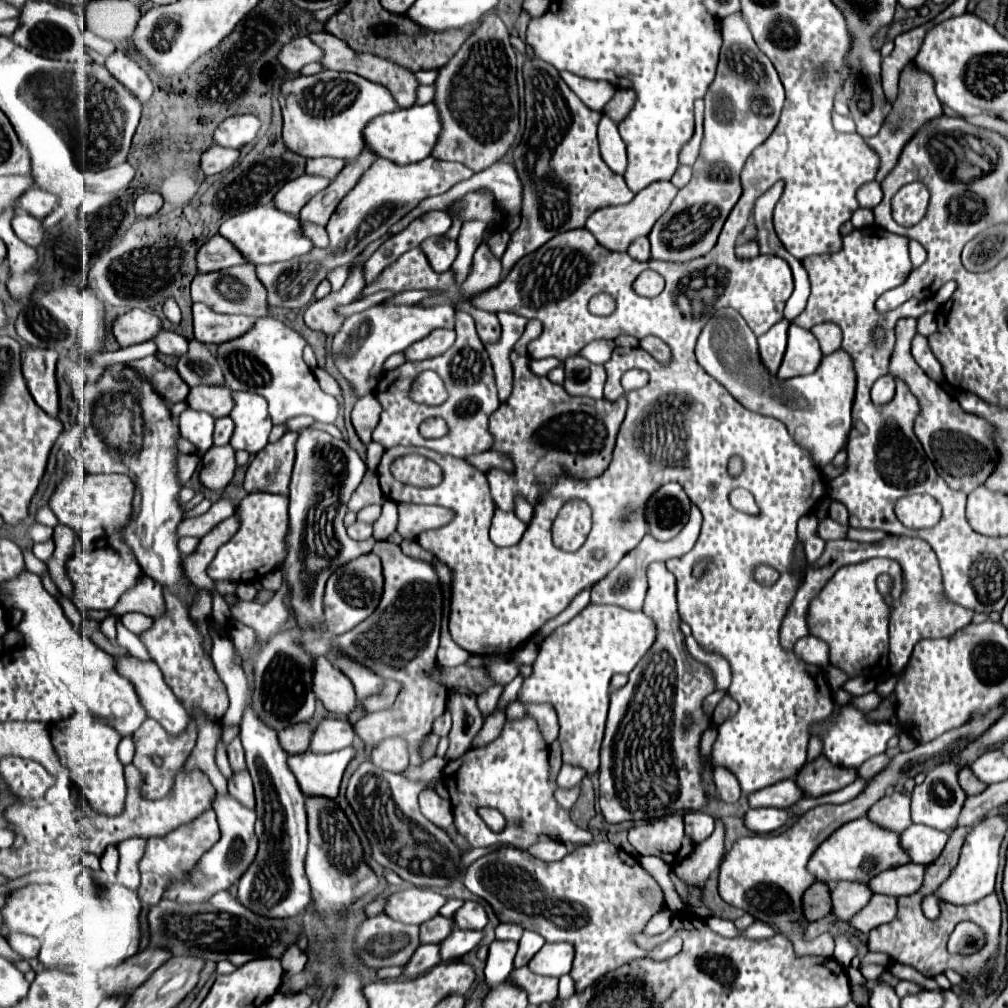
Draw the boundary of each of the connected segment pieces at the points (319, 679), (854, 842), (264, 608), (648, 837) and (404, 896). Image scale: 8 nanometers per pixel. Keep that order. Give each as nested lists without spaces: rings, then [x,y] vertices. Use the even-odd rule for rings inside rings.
[[[326,656],[314,658],[314,694],[330,712],[350,714],[356,708],[356,694],[350,678],[338,672]]]
[[[858,818],[854,822],[844,824],[832,836],[828,836],[814,850],[814,856],[810,856],[806,868],[808,868],[808,872],[812,872],[816,876],[816,880],[820,880],[824,884],[834,884],[840,880],[866,884],[876,874],[880,874],[888,868],[908,864],[908,862],[910,862],[910,858],[900,848],[900,840],[898,840],[896,832],[890,832],[890,830],[884,830],[876,824],[872,824],[868,818]]]
[[[286,584],[282,586],[280,592],[276,592],[276,596],[268,602],[268,604],[256,604],[256,602],[238,602],[236,606],[230,608],[232,618],[236,618],[238,622],[254,628],[260,636],[260,644],[264,640],[268,640],[270,634],[280,632],[282,624],[290,618],[290,610],[284,604],[284,596],[286,596]]]
[[[682,814],[652,820],[628,830],[628,840],[642,856],[660,856],[664,862],[674,864],[692,854],[694,844],[684,834]]]
[[[410,886],[386,898],[384,914],[404,924],[422,924],[434,918],[444,902],[446,898],[430,888]]]

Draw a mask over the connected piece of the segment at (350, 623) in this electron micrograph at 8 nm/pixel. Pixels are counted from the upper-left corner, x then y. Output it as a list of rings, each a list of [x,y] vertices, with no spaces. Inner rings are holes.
[[[374,552],[362,554],[350,564],[338,568],[330,576],[324,594],[324,616],[326,616],[328,632],[332,636],[338,636],[352,630],[356,624],[360,624],[366,616],[370,616],[376,610],[380,596],[382,596],[382,566],[380,566],[380,558]]]

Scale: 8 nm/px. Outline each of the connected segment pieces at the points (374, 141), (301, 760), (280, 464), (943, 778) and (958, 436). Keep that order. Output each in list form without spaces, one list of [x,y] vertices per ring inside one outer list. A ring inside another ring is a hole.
[[[430,102],[424,106],[412,106],[390,114],[382,114],[370,120],[370,124],[366,124],[366,148],[374,152],[378,158],[386,158],[394,164],[410,164],[430,156],[438,140],[438,134],[440,134],[440,116],[436,106]]]
[[[342,748],[330,754],[316,752],[294,754],[288,756],[288,764],[304,796],[326,796],[334,800],[340,790],[342,774],[352,758],[354,748]]]
[[[286,432],[276,444],[268,444],[254,456],[244,478],[246,492],[288,494],[296,436],[296,432]]]
[[[958,758],[950,764],[942,764],[926,774],[926,780],[916,786],[910,794],[910,816],[914,824],[924,824],[936,830],[952,832],[956,818],[962,810],[962,804],[966,800],[964,790],[958,786]]]
[[[902,318],[896,324],[896,346],[890,358],[890,370],[894,374],[882,376],[874,388],[872,388],[872,402],[874,404],[888,404],[894,398],[896,392],[896,376],[906,382],[906,386],[910,388],[910,392],[918,398],[920,402],[920,414],[916,418],[914,424],[914,434],[920,440],[920,444],[924,446],[926,454],[934,460],[938,474],[948,482],[950,488],[954,490],[962,490],[966,494],[970,494],[976,486],[984,484],[986,478],[992,474],[998,452],[994,448],[992,442],[992,426],[978,418],[978,416],[970,416],[966,414],[960,404],[946,394],[934,380],[930,380],[926,376],[926,372],[916,364],[916,360],[910,354],[910,342],[916,334],[916,318]]]

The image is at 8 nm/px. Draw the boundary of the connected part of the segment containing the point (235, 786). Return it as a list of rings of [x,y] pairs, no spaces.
[[[248,772],[234,774],[234,776],[228,780],[228,792],[230,792],[230,796],[234,796],[238,802],[246,804],[246,808],[254,808],[256,800],[254,800],[254,788],[252,788],[252,780],[250,780],[250,774],[248,774]]]

